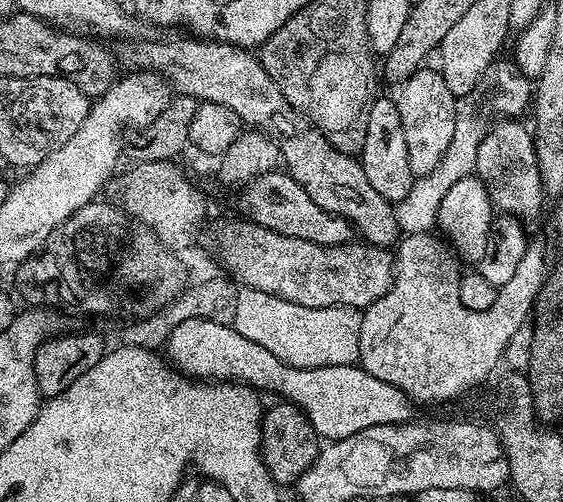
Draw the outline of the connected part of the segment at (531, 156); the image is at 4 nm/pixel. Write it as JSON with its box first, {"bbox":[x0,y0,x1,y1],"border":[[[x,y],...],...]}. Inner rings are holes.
{"bbox":[475,120,546,221],"border":[[[497,120],[485,132],[475,155],[475,174],[488,187],[493,206],[503,214],[527,221],[539,215],[546,194],[539,172],[533,132],[518,121]]]}

